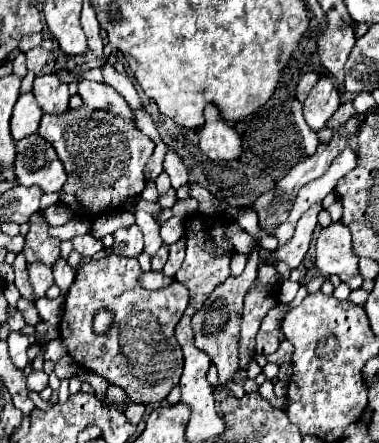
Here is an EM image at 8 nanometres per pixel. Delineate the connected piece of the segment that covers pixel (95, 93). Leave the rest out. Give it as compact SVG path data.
M80 79L78 81L78 95L82 97L82 101L90 109L104 109L108 113L118 113L118 115L122 115L122 117L126 117L126 119L132 121L132 111L128 107L128 103L110 85Z

